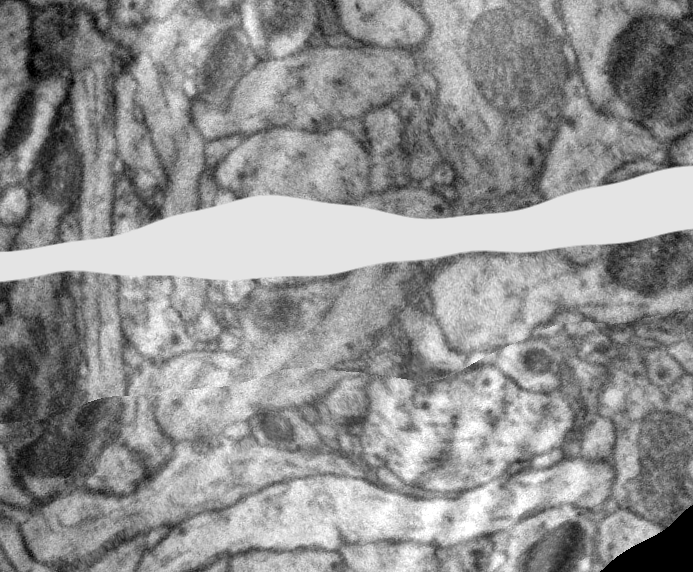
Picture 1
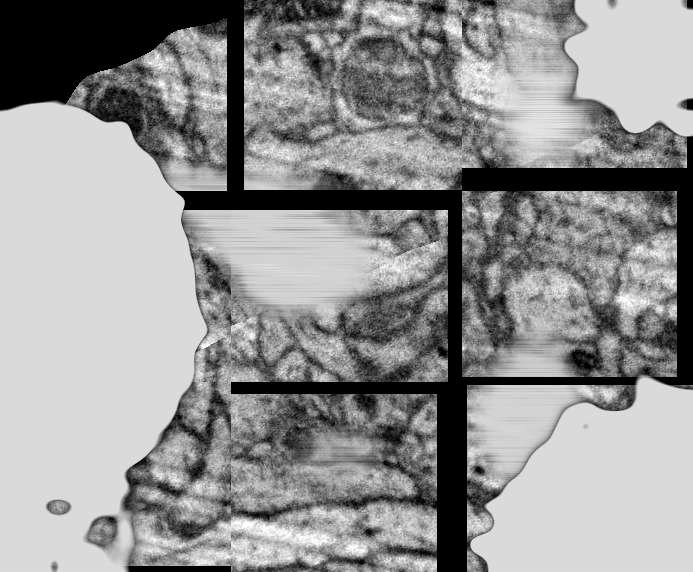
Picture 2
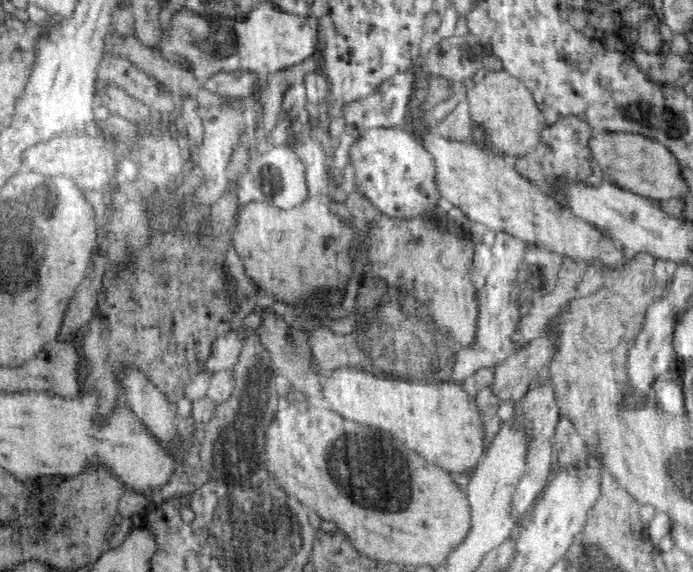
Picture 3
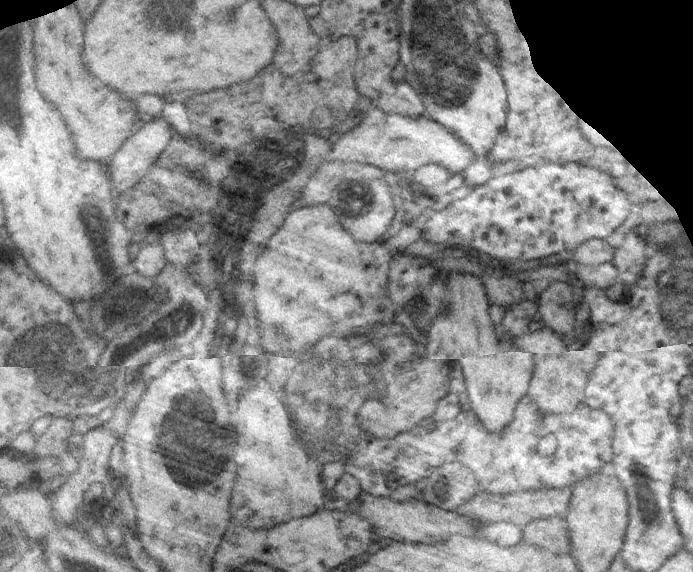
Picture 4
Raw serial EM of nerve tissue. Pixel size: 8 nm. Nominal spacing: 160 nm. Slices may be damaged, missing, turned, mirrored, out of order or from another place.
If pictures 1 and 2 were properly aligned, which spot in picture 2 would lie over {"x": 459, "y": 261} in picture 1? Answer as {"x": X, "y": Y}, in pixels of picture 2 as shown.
{"x": 546, "y": 270}

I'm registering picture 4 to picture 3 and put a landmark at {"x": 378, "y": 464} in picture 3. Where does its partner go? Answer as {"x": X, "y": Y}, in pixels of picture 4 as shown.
{"x": 202, "y": 435}

